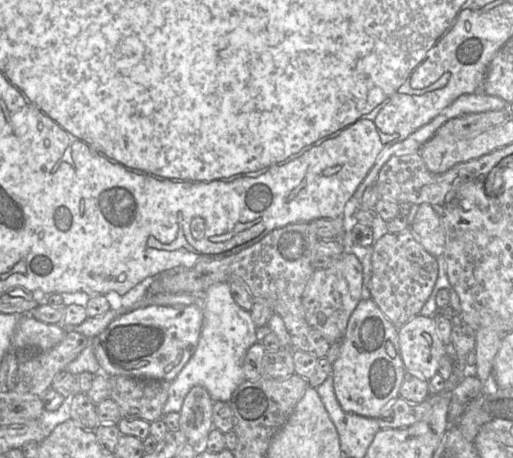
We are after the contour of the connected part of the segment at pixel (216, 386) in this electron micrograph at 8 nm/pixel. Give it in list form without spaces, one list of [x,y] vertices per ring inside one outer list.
[[[217,282],[204,293],[189,294],[147,294],[136,308],[147,305],[173,306],[178,303],[200,304],[203,311],[203,323],[195,352],[176,378],[171,381],[168,399],[163,407],[163,415],[180,412],[184,399],[194,386],[204,387],[213,401],[228,402],[246,378],[243,363],[248,349],[271,330],[268,326],[256,327],[249,311],[241,308],[233,299],[228,282]]]

